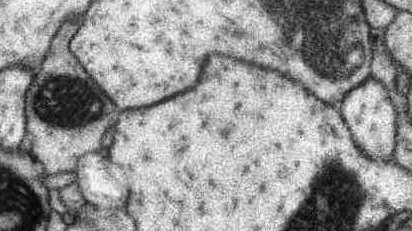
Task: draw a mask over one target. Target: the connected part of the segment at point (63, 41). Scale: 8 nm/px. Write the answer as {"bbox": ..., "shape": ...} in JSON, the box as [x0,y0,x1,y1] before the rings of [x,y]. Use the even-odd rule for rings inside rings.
{"bbox":[25,18,116,175],"shape":[[[74,18],[74,20],[63,22],[51,40],[51,46],[41,65],[37,68],[34,80],[25,94],[27,131],[33,136],[32,148],[30,148],[29,153],[43,175],[74,171],[77,163],[86,153],[98,153],[106,130],[113,124],[112,116],[114,116],[116,105],[100,86],[90,78],[82,63],[68,47],[72,37],[78,32],[82,21],[82,18]]]}

